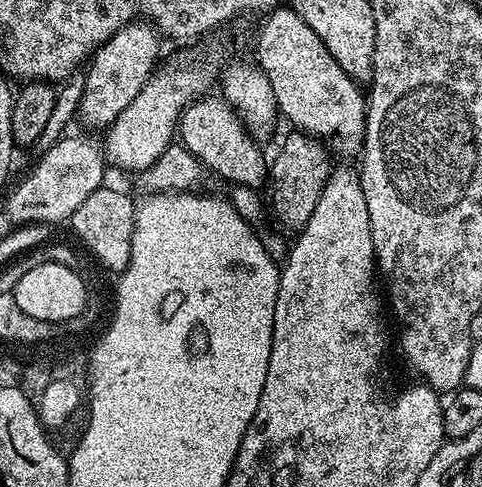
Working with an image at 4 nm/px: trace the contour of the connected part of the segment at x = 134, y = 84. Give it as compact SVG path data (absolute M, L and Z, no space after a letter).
M134 21L120 28L92 57L86 71L79 108L81 120L89 128L108 129L123 114L139 91L156 71L159 59L157 30L144 21Z

